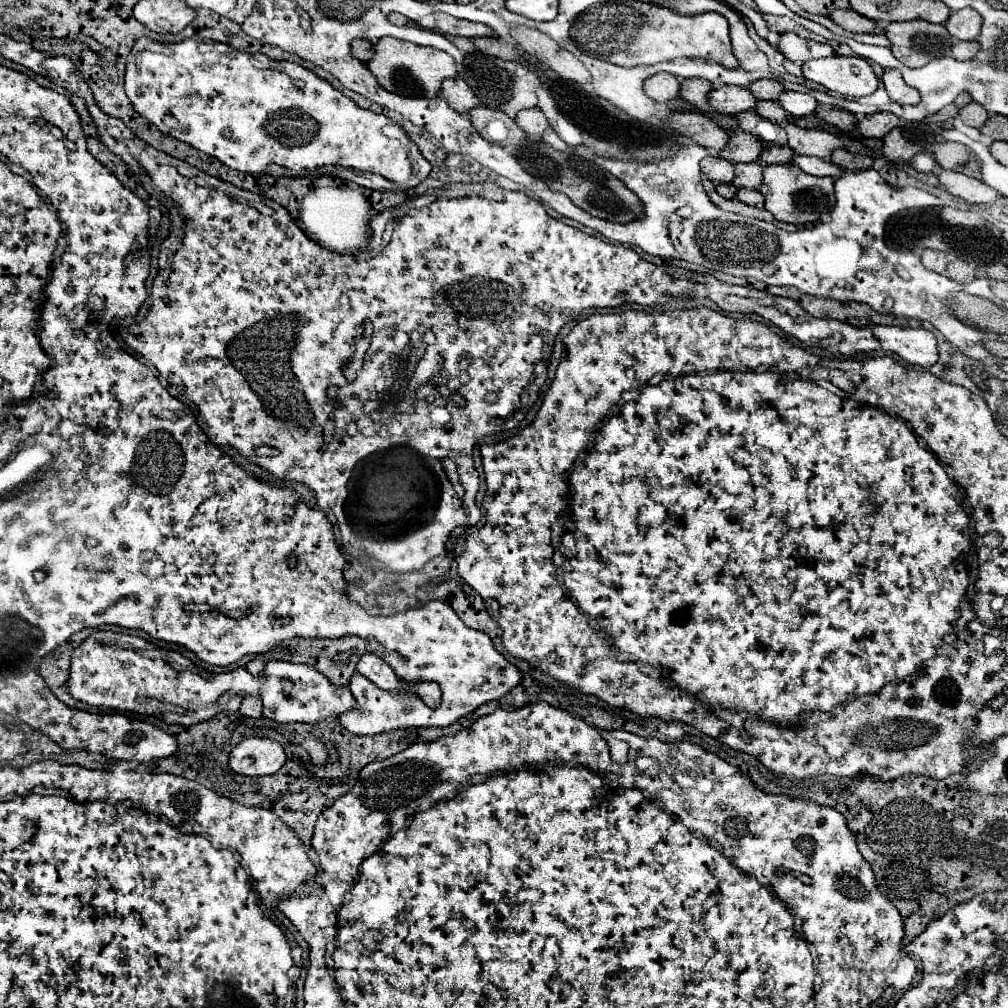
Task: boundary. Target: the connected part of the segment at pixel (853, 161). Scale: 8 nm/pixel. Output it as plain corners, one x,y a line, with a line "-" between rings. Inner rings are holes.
835,149
831,161
847,171
859,171
859,169
873,167
873,159
869,155
855,155
855,153
849,153
847,149

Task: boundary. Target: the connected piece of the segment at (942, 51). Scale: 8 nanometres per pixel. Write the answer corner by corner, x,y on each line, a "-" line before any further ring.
923,19
889,23
885,37
891,41
893,55
907,67
923,67
935,57
949,55
953,41
945,25

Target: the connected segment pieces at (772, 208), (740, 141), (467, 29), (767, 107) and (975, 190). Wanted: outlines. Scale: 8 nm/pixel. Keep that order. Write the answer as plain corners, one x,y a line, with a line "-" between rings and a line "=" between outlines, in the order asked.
793,163
765,165
763,185
759,191
765,195
765,209
775,215
777,221
805,225
821,219
823,213
831,213
835,207
835,187
831,177
815,177
805,173
=
739,131
731,137
727,149
723,149
719,155
727,161
733,163
749,163
749,161
757,161
761,157
761,151
765,149
765,145
751,133
=
435,13
437,31
443,35
459,35
459,37
495,37
495,31
483,23
471,23
465,19
455,19
447,13
=
757,101
755,111
757,111
763,119
769,119
769,121
775,121
775,123
787,121
787,111
779,105
779,101
=
939,171
939,183
951,193
969,203
993,203
999,193
975,177
967,177
955,171

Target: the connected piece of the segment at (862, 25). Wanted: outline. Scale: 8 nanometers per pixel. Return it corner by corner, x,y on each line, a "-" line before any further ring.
835,9
829,13
829,19
851,33
871,33
877,27
871,19
855,13
853,9

